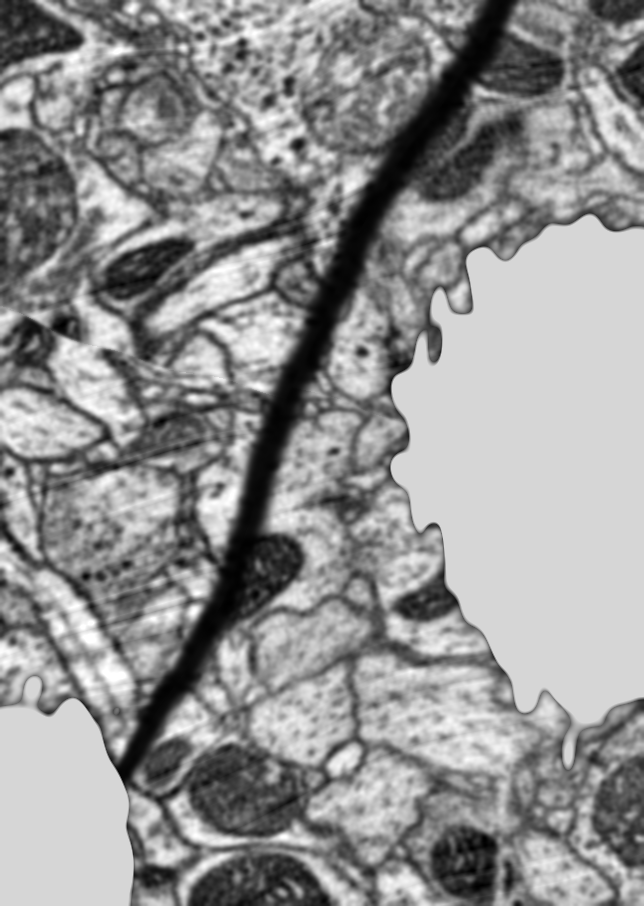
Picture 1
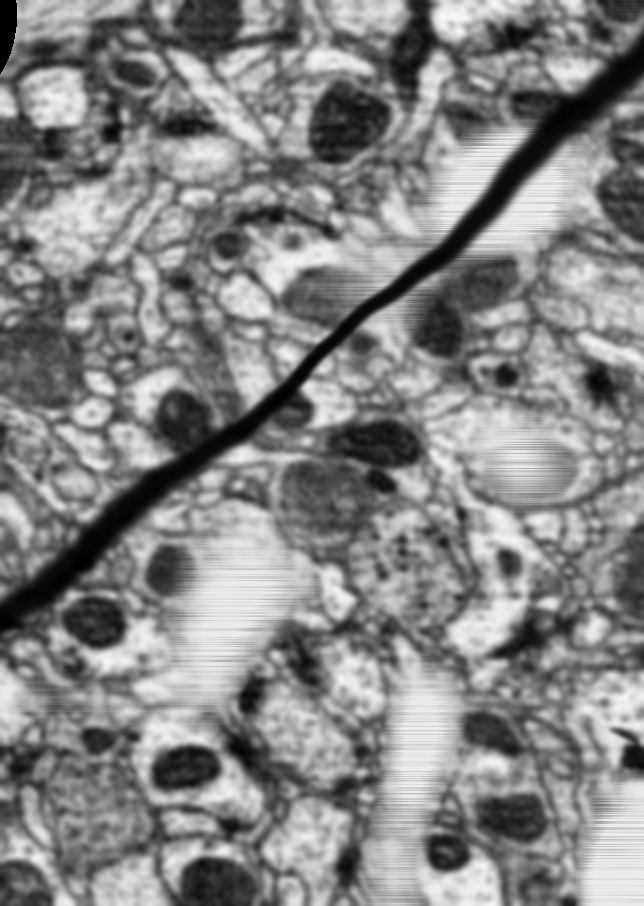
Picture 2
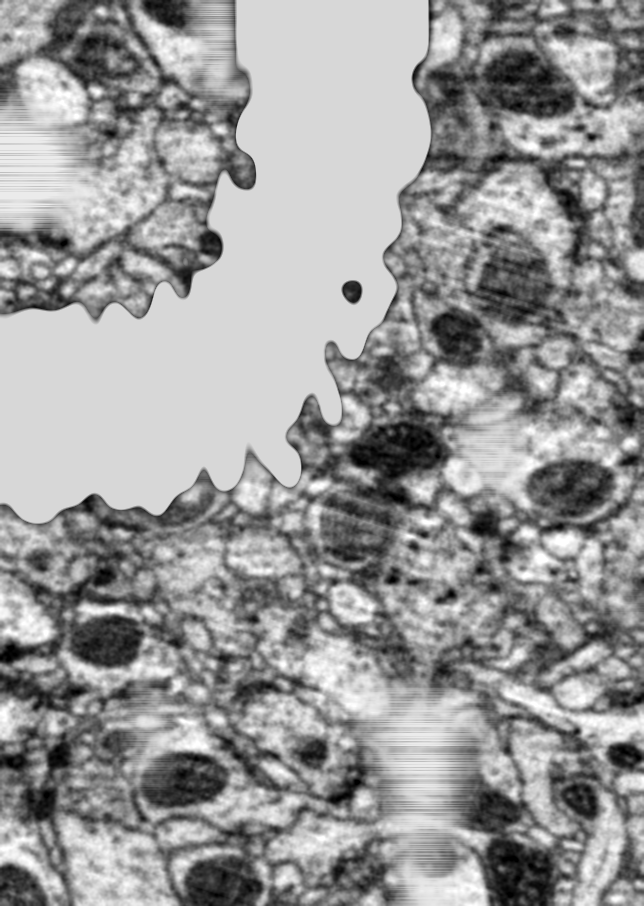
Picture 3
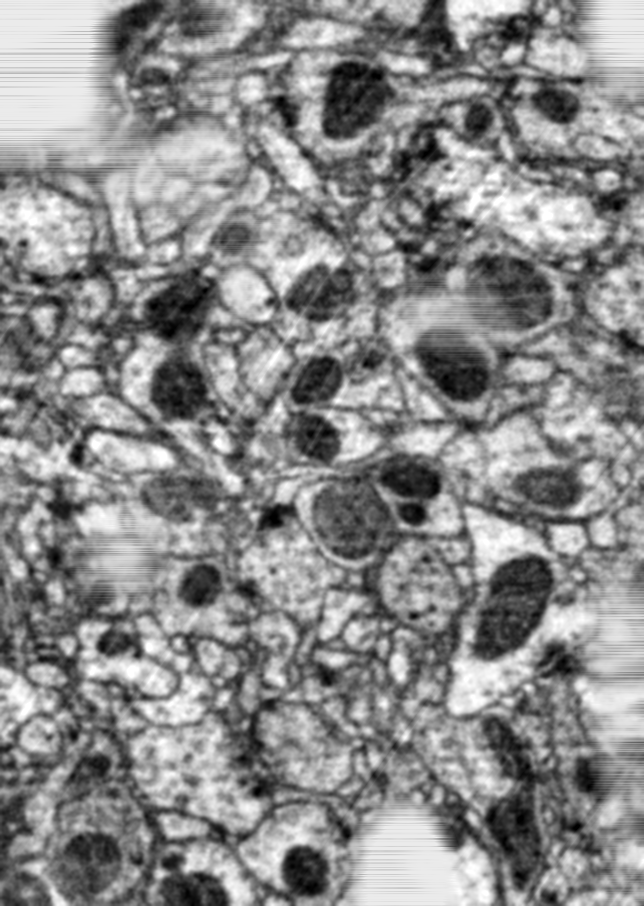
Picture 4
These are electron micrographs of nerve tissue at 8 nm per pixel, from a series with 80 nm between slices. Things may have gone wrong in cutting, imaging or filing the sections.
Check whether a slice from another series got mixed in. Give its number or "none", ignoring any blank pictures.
1

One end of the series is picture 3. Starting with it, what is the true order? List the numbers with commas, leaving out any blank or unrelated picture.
3, 2, 4

